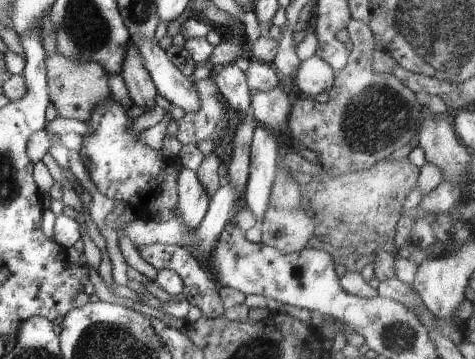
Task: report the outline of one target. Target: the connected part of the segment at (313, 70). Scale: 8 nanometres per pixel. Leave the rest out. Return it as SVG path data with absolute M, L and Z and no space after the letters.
M319 56L303 60L295 75L289 81L295 82L297 88L307 98L328 94L334 86L334 70Z

